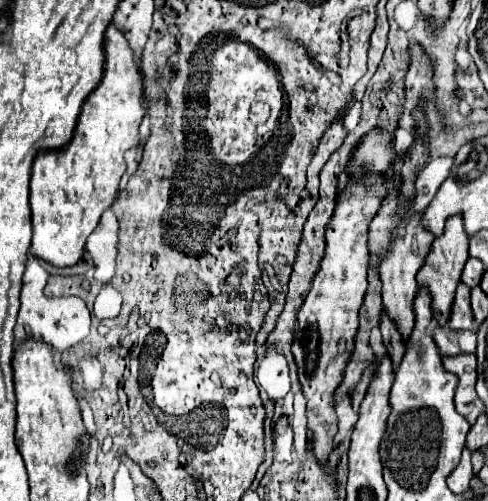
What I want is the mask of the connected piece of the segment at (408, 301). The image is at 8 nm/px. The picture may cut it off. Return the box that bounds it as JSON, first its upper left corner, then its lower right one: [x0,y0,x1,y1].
[380,214,434,344]

